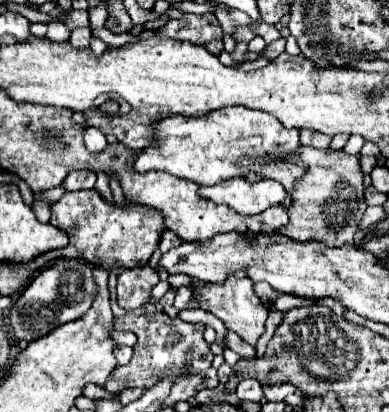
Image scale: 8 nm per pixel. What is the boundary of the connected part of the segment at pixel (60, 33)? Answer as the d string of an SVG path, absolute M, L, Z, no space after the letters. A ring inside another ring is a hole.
M54 20L48 24L48 34L46 34L52 42L66 42L70 38L70 28L60 22L60 20Z

